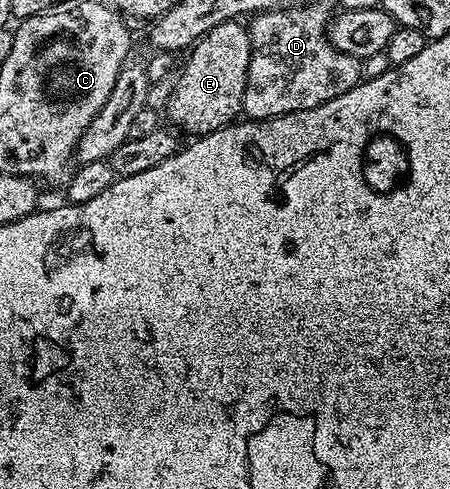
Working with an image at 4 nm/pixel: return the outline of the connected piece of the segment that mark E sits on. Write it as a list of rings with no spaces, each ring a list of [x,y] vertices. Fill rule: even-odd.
[[[231,21],[216,25],[189,48],[185,56],[186,64],[183,65],[182,72],[181,67],[177,72],[170,100],[164,108],[164,115],[175,123],[173,126],[179,132],[187,131],[190,137],[206,135],[210,131],[226,127],[242,115],[244,85],[250,60],[250,33],[240,24],[241,22]]]

